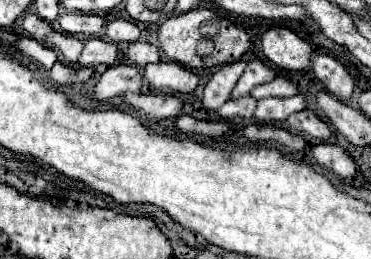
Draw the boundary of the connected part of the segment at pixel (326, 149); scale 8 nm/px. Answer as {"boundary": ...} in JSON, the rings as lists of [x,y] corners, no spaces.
{"boundary":[[[317,144],[313,146],[313,158],[319,166],[333,170],[341,178],[355,176],[355,162],[347,150],[337,144]]]}

